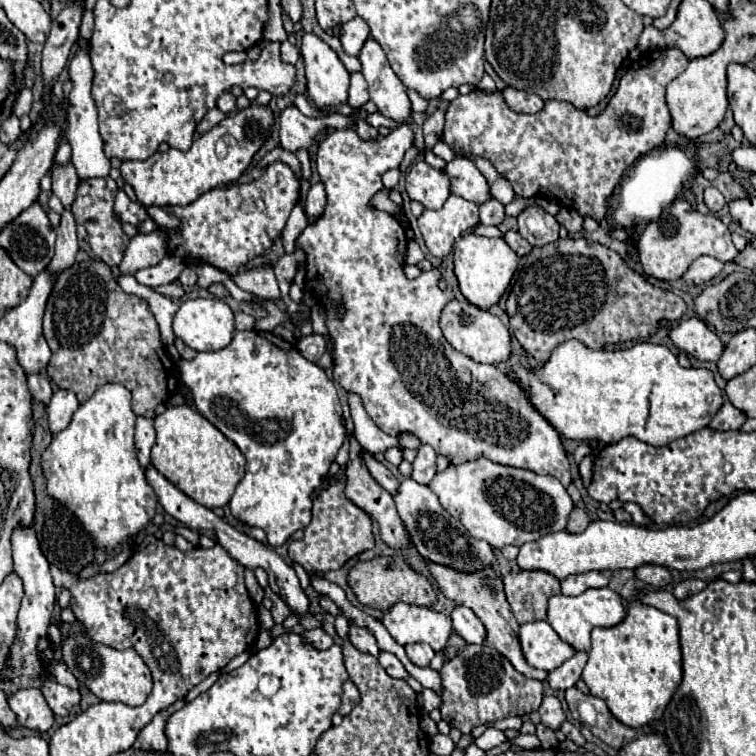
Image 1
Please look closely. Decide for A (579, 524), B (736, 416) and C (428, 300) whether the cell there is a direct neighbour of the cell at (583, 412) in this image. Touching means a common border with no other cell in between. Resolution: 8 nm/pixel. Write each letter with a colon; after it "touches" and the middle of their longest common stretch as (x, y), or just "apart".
A: apart
B: touches (716, 411)
C: touches (533, 406)

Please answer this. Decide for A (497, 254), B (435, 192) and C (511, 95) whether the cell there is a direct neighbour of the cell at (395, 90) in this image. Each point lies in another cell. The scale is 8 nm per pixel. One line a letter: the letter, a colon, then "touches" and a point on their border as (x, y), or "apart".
A: apart
B: apart
C: apart

